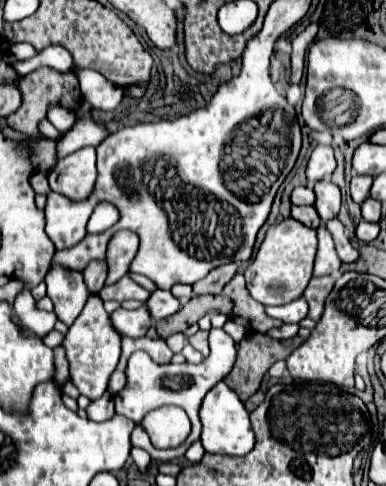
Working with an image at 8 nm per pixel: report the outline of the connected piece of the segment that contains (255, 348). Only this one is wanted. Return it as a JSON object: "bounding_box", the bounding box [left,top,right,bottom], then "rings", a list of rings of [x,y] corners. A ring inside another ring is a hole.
{"bounding_box":[224,335,302,401],"rings":[[[262,335],[262,341],[260,339],[256,339],[256,343],[252,343],[254,339],[244,339],[244,341],[250,343],[244,345],[240,343],[238,361],[228,379],[224,379],[228,387],[236,391],[240,401],[250,399],[258,391],[262,377],[268,373],[268,369],[276,361],[286,359],[292,353],[292,349],[296,349],[302,343],[302,337],[296,335],[294,339],[286,341],[286,339],[268,339],[268,335]]]}

